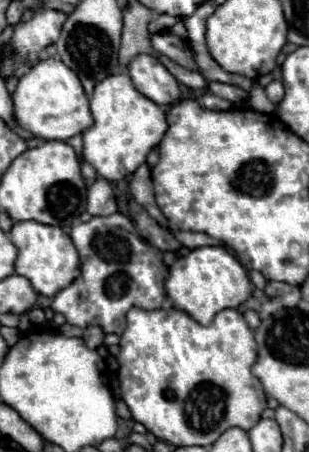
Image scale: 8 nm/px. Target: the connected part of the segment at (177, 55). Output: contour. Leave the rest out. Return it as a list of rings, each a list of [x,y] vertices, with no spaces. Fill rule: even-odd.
[[[161,31],[161,33],[153,33],[151,35],[151,45],[159,55],[169,57],[171,61],[175,61],[177,65],[185,67],[185,69],[193,69],[197,71],[197,65],[193,61],[191,51],[187,49],[187,41],[169,33],[169,31]]]

